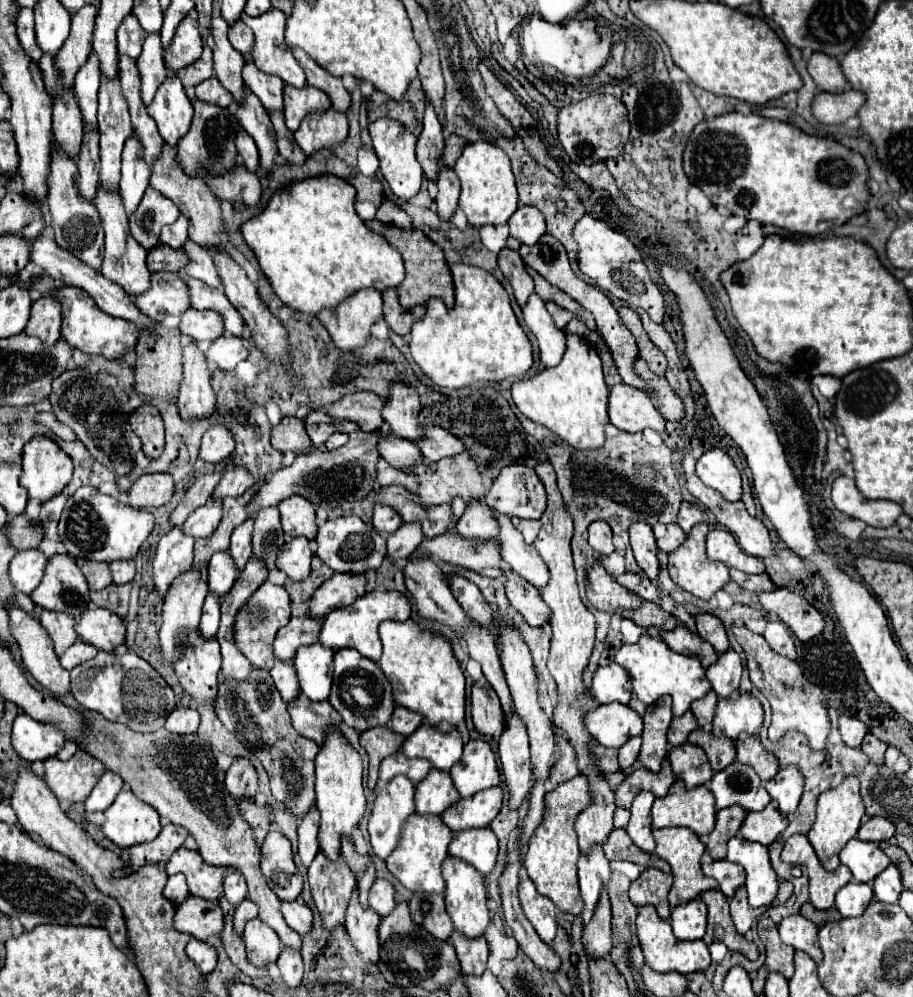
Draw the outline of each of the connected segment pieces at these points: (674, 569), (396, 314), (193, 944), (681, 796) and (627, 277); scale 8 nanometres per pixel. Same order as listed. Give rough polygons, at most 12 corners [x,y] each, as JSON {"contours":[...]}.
{"contours":[[[707,524],[669,556],[671,580],[703,600],[729,582],[705,558]],[[397,290],[383,292],[389,328],[407,336],[423,308],[403,310]],[[191,938],[187,956],[203,976],[213,972],[217,952],[205,942]],[[675,782],[651,808],[651,828],[715,826],[709,788]],[[585,214],[571,232],[585,276],[661,324],[659,288],[627,236]]]}

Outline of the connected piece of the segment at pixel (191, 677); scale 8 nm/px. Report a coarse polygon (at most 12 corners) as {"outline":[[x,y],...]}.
{"outline":[[191,638],[175,662],[179,684],[199,706],[213,706],[221,670],[219,642]]}

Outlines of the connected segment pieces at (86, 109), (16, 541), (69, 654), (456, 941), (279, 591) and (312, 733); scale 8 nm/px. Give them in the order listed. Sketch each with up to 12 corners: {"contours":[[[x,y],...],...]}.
{"contours":[[[95,54],[75,76],[83,122],[97,126],[99,62]],[[25,514],[11,518],[5,528],[15,550],[37,548],[43,534],[31,534]],[[77,640],[59,656],[65,670],[95,658],[95,646]],[[453,932],[463,974],[487,970],[485,938],[469,940]],[[263,582],[235,618],[239,648],[253,666],[273,658],[291,618],[287,590]],[[299,694],[293,728],[319,746],[335,724],[329,702]]]}

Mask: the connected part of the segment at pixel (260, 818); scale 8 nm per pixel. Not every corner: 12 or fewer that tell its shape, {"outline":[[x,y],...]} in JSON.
{"outline":[[243,802],[239,814],[261,844],[271,828],[269,808]]}

